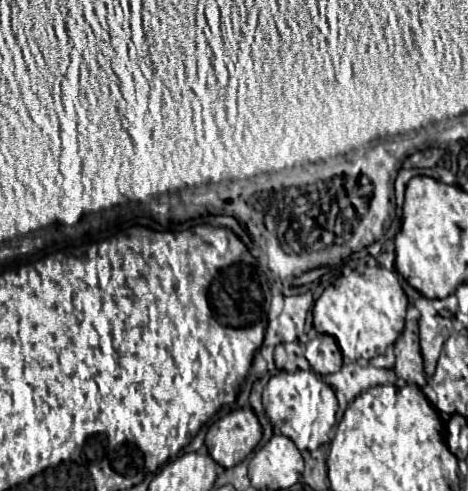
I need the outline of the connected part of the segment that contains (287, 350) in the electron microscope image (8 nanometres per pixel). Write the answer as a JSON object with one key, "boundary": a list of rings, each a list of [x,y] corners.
{"boundary":[[[283,343],[274,350],[274,362],[277,369],[294,372],[297,369],[307,370],[310,364],[305,359],[303,347],[296,343]]]}

